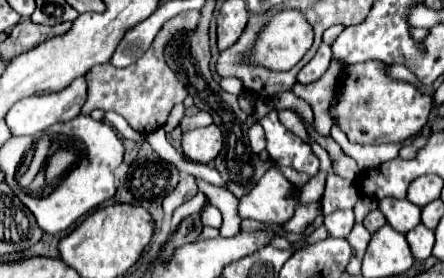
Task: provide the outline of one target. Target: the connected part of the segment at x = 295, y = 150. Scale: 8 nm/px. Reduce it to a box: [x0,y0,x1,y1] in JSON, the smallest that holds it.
[260,108,318,176]

